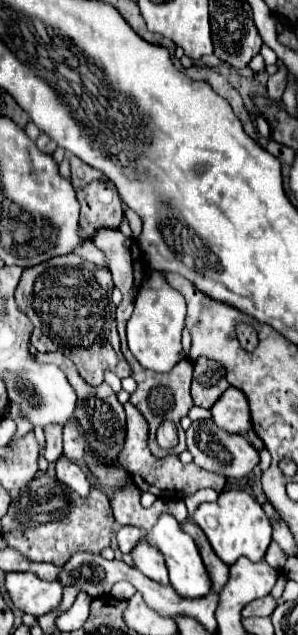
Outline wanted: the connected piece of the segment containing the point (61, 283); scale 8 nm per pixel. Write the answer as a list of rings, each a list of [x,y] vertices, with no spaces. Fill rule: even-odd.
[[[74,253],[54,257],[36,267],[28,267],[16,289],[18,307],[34,323],[32,345],[38,351],[60,351],[74,361],[82,379],[90,385],[104,381],[104,371],[114,371],[120,379],[130,375],[130,367],[120,353],[112,299],[112,275]]]

